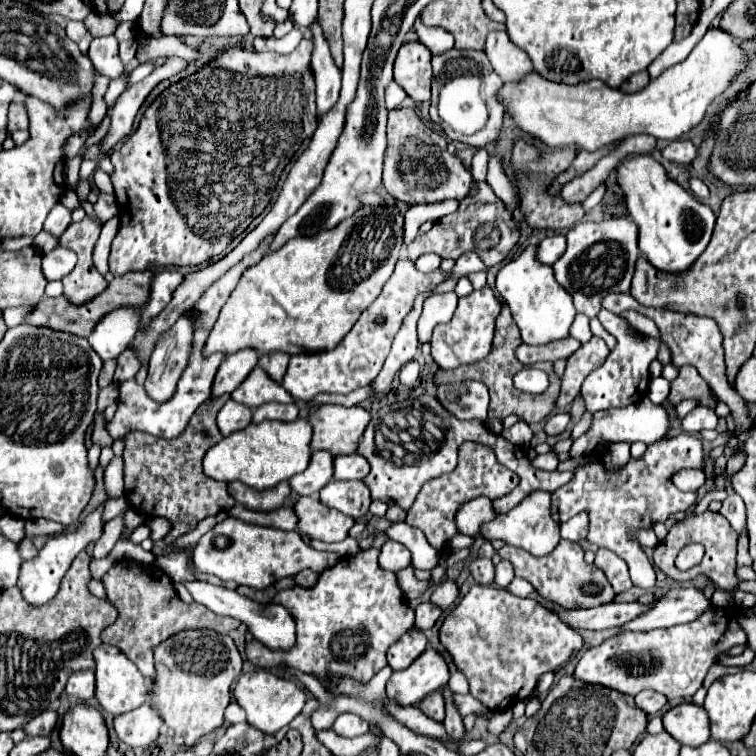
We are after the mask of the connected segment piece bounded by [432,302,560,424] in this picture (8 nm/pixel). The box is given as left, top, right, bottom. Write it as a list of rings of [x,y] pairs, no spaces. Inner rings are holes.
[[[502,302],[502,310],[496,318],[496,328],[494,328],[494,342],[492,342],[492,352],[488,354],[488,358],[476,362],[476,364],[470,364],[470,366],[460,366],[460,368],[454,368],[454,370],[438,370],[434,376],[432,376],[432,382],[436,386],[440,384],[450,384],[452,380],[478,380],[482,384],[488,386],[490,390],[490,410],[488,410],[488,418],[498,418],[498,420],[504,420],[506,416],[510,414],[516,414],[520,420],[524,420],[526,424],[532,424],[532,422],[540,422],[542,418],[546,418],[550,412],[552,412],[552,402],[556,400],[556,394],[560,392],[560,380],[554,378],[554,372],[552,372],[552,362],[540,362],[536,364],[536,368],[544,370],[548,376],[550,376],[550,388],[542,394],[528,394],[528,392],[520,392],[514,388],[512,384],[512,378],[518,370],[524,368],[524,364],[518,362],[518,358],[514,356],[514,350],[522,344],[522,338],[518,334],[518,326],[516,322],[512,320],[510,316],[510,310],[508,310],[508,304]]]

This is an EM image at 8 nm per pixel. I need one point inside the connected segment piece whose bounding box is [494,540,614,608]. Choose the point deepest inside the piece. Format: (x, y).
(562, 577)

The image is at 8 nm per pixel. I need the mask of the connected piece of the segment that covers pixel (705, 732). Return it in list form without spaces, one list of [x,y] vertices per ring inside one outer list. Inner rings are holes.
[[[684,702],[670,708],[668,712],[664,712],[662,722],[664,730],[674,736],[680,744],[702,746],[710,738],[706,710],[692,702]]]

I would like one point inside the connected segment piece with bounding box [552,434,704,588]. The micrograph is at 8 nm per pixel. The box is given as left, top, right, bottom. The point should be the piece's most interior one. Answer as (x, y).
(640, 494)

